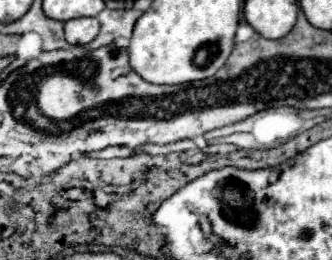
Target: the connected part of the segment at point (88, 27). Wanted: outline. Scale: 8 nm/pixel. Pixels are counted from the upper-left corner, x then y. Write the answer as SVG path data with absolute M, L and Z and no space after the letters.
M80 17L66 21L66 41L70 45L88 45L100 31L96 17Z

